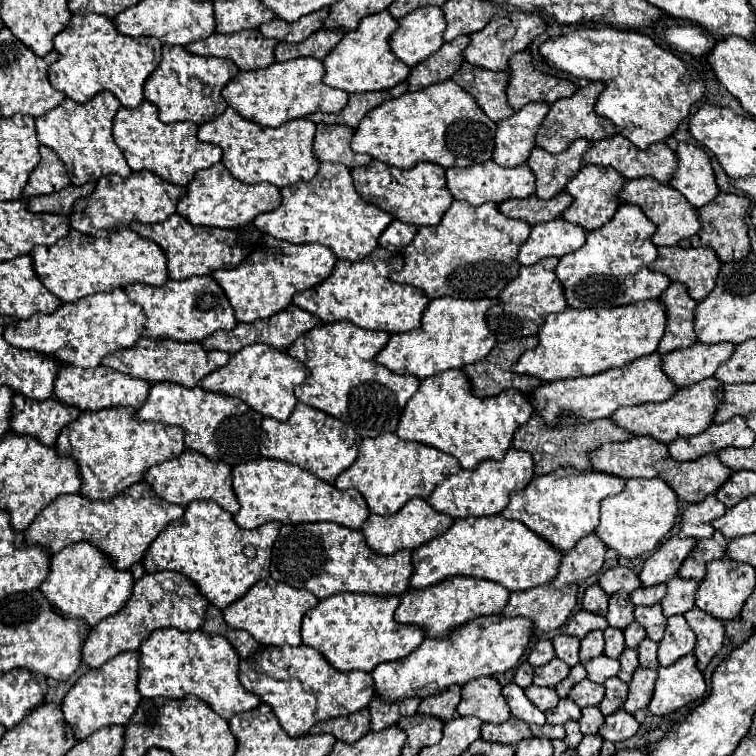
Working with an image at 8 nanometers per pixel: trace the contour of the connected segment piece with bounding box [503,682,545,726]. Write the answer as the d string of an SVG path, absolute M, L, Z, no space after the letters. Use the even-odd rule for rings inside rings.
M507 684L503 686L503 696L511 708L511 714L527 724L537 724L543 726L545 724L545 714L525 696L523 688L517 684Z

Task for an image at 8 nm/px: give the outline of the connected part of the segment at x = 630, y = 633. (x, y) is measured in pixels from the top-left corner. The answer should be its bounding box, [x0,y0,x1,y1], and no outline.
[623,622,647,648]

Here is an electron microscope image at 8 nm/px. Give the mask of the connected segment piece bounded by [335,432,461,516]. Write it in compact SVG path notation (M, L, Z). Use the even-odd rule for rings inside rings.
M387 432L375 438L365 438L359 446L357 462L351 464L337 480L335 486L339 490L357 488L363 498L369 504L369 510L381 516L395 514L403 504L407 504L411 498L427 498L435 484L447 478L449 474L455 474L461 470L461 466L455 456L445 454L437 448L431 448L427 444L419 442L407 442L401 440L397 434Z

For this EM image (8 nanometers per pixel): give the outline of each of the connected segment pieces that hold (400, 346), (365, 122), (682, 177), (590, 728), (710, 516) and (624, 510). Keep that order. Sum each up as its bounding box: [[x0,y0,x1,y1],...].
[[375,298,499,378],[351,80,497,168],[671,142,719,208],[579,708,605,734],[681,494,725,540],[595,478,679,558]]

